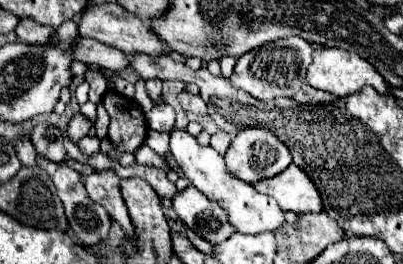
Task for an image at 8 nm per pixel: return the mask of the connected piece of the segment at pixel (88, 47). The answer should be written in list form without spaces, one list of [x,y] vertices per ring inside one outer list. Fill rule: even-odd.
[[[79,39],[79,49],[75,49],[75,59],[89,63],[89,65],[97,65],[101,69],[107,71],[123,71],[129,69],[129,55],[125,55],[123,51],[105,45],[97,39]]]

